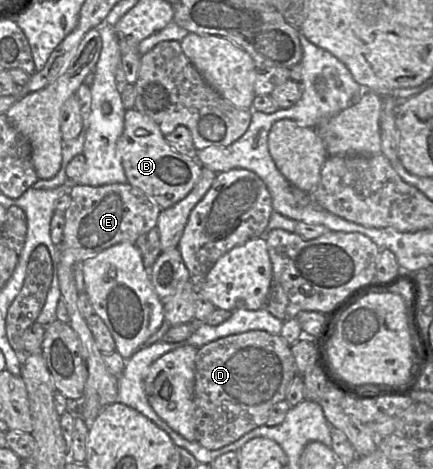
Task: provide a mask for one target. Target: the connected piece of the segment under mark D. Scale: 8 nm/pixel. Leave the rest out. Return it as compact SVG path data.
M253 330L223 337L198 348L194 384L195 441L209 450L216 450L265 425L271 409L285 400L287 387L297 375L291 345L280 334Z

